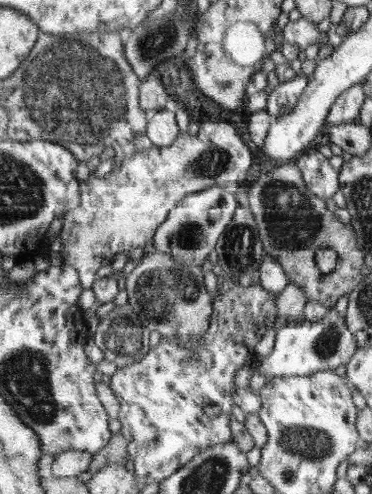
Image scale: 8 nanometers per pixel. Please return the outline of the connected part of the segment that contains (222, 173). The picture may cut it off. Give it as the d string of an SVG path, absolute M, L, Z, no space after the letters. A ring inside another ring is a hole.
M214 116L200 125L196 136L180 134L173 146L154 145L148 151L140 150L124 161L122 169L104 177L92 173L80 182L80 206L64 216L60 254L63 264L79 271L84 289L95 286L96 272L111 264L116 254L151 244L159 226L184 198L216 186L234 188L246 181L252 168L252 150L237 126Z

